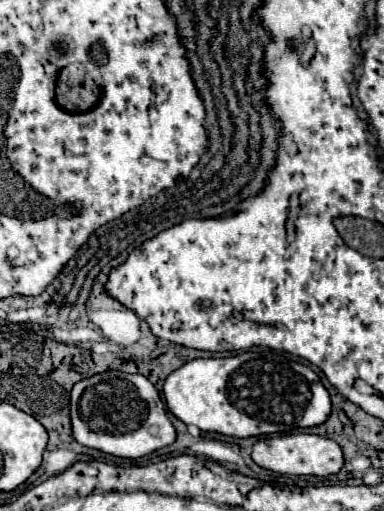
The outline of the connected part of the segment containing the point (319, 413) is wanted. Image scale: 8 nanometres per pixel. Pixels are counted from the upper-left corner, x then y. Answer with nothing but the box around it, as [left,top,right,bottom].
[163,350,331,438]

